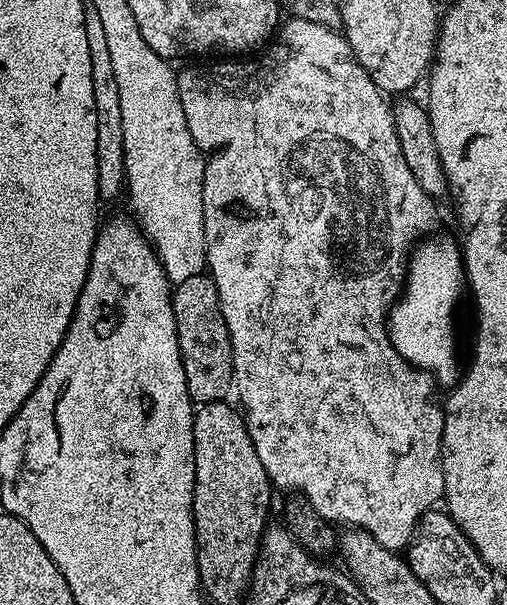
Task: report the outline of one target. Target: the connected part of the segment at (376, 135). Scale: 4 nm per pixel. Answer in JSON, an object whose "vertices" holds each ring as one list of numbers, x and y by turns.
{"vertices":[[289,17,288,23,279,27,275,35,272,47,268,54,261,56,257,62,234,62,238,60,226,60,230,62,212,62,209,66,188,66,176,75,176,87,182,100,182,112,186,116,186,124,190,128,190,136,194,144,200,149,204,159,204,183,202,184,202,212,204,213,204,248,206,251,206,270,214,280,218,288,218,300,222,308,222,316,226,320,226,328,232,345,232,376,234,379,235,393,240,393,239,405,242,407,244,423,248,425,250,440,258,452,258,460,262,460,262,468,266,468,269,480,277,491,295,492,301,494,306,500,310,500,313,508,320,513,327,522,339,524,344,528,359,528,365,530,382,544,387,550,403,551,412,542,417,533,417,526,425,513,433,509,444,497,444,473,440,467,440,445,442,444,442,432,444,431,444,407,441,399,436,399,437,383,433,375,408,363,399,352,395,350,388,334,389,311,395,305,405,287,405,278,408,275,409,255,421,237,420,230,424,230,432,222,433,195,426,193,414,180,414,172,406,165,402,157,402,144,398,144,398,132,394,128,394,116,392,106,386,94,376,86,370,75,359,65,357,58,343,33,326,28,322,24,310,24,310,20]]}

